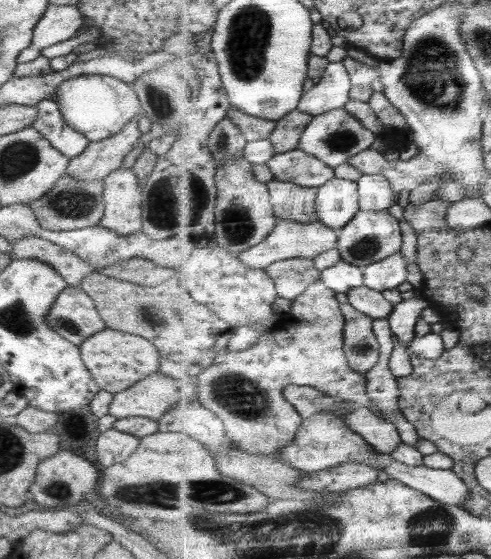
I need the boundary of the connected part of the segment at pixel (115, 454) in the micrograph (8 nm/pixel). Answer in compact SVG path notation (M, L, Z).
M111 427L102 432L95 442L99 467L111 466L127 460L139 444L139 438Z

